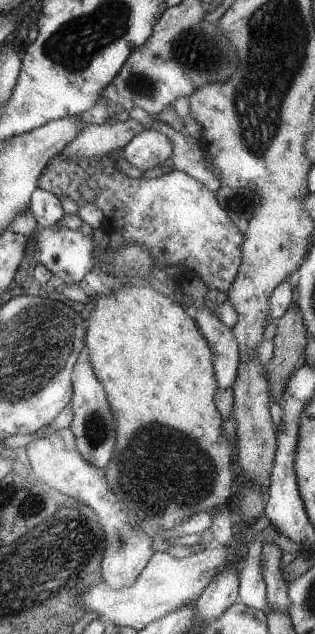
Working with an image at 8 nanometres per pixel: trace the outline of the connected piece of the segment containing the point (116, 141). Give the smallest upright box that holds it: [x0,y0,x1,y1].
[59,116,153,158]

